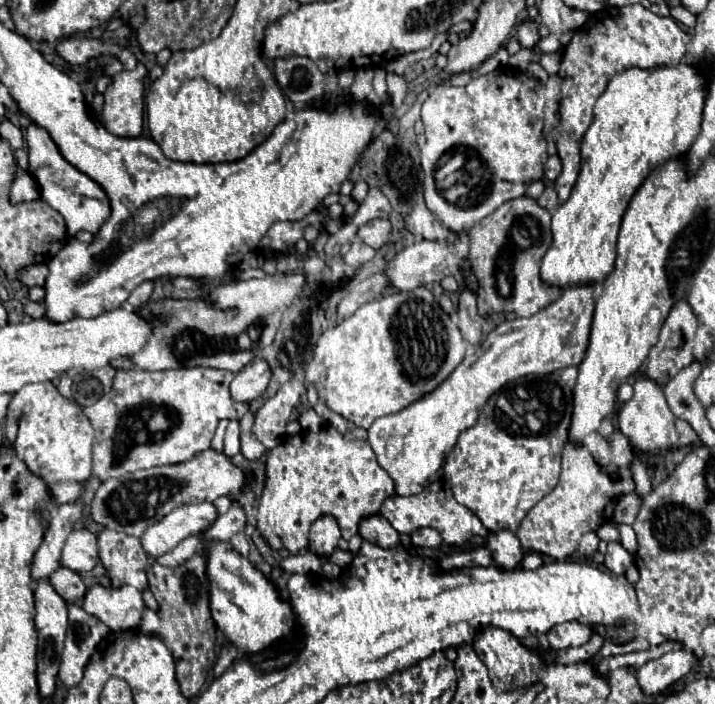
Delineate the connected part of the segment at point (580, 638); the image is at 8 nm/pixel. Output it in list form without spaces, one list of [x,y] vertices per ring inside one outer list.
[[[568,621],[562,625],[552,627],[546,633],[546,641],[550,645],[550,649],[566,649],[566,647],[580,647],[588,641],[592,629],[586,627],[584,623],[578,621]]]

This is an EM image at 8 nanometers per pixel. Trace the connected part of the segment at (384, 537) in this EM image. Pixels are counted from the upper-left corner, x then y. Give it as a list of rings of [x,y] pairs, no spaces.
[[[380,515],[364,519],[358,533],[364,541],[372,541],[374,545],[380,545],[382,549],[394,549],[398,545],[396,529],[392,529],[392,525]]]

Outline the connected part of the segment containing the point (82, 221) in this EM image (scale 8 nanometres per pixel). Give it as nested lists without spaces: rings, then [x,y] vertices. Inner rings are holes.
[[[30,123],[26,129],[26,149],[28,149],[28,159],[30,159],[30,175],[38,181],[42,199],[64,217],[68,235],[74,235],[76,231],[88,231],[96,235],[100,225],[108,217],[106,193],[88,175],[80,173],[76,167],[66,163],[58,147],[54,145],[52,137],[36,123]]]

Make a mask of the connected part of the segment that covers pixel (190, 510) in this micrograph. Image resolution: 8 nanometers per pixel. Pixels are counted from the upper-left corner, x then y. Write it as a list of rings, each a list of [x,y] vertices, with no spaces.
[[[188,503],[176,507],[156,525],[150,525],[144,531],[142,547],[150,557],[160,557],[172,551],[180,541],[204,533],[214,519],[218,517],[212,503]]]

